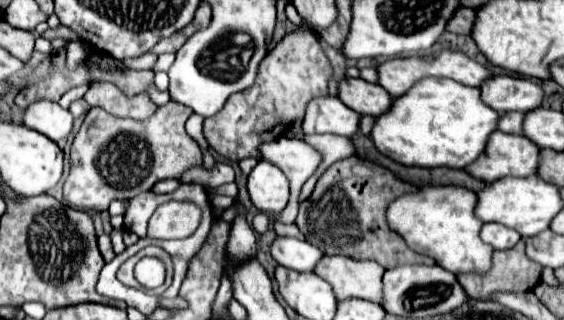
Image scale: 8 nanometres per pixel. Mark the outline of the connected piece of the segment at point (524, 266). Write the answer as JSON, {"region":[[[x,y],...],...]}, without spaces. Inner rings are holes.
{"region":[[[524,239],[518,241],[518,245],[514,245],[512,249],[506,251],[496,251],[494,253],[494,265],[490,269],[490,273],[486,275],[476,275],[476,273],[466,273],[466,275],[458,275],[458,283],[462,285],[462,289],[468,293],[470,299],[478,299],[478,301],[486,301],[490,299],[494,293],[510,293],[510,291],[530,291],[534,289],[534,285],[540,283],[540,273],[542,267],[534,261],[530,261],[526,257],[526,245]]]}

